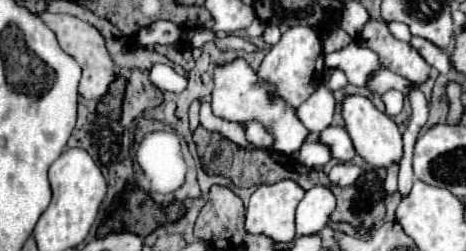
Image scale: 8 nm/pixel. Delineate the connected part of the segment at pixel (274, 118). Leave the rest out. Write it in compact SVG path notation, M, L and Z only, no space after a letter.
M234 60L232 64L226 64L222 68L214 70L214 90L212 90L212 110L216 116L224 116L234 122L248 122L248 120L260 120L264 126L272 128L276 142L274 150L282 154L292 154L298 150L304 142L304 136L308 130L296 120L294 108L286 108L284 102L272 98L272 88L268 86L258 86L256 84L256 72L244 62L244 60Z

